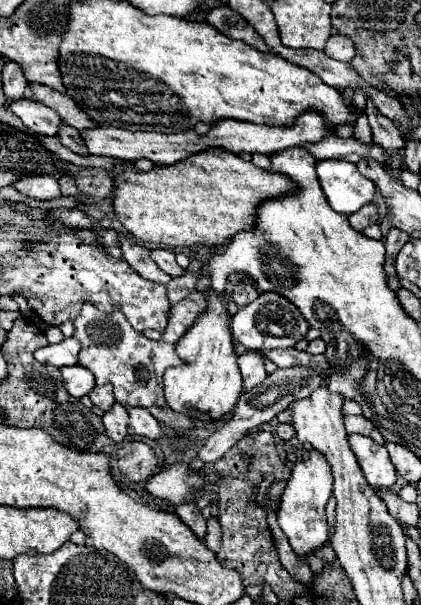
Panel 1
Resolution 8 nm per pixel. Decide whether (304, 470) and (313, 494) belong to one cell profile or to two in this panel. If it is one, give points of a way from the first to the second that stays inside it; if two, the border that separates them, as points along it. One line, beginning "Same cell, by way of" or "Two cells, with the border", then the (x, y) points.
Same cell, by way of (303, 485)

